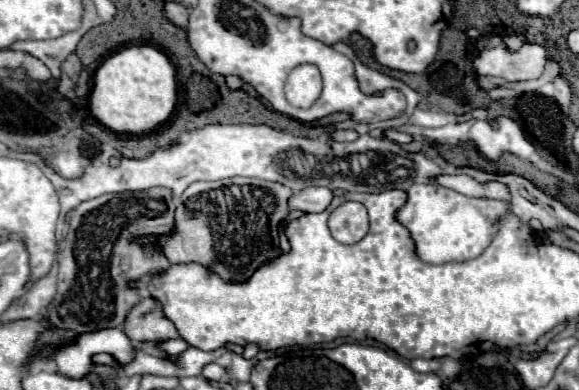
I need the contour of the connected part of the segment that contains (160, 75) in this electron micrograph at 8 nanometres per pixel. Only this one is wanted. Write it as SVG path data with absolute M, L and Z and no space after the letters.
M131 45L109 59L105 59L95 71L95 85L89 95L89 113L107 129L115 133L131 133L141 135L153 131L165 122L176 107L176 69L164 52L151 45Z

